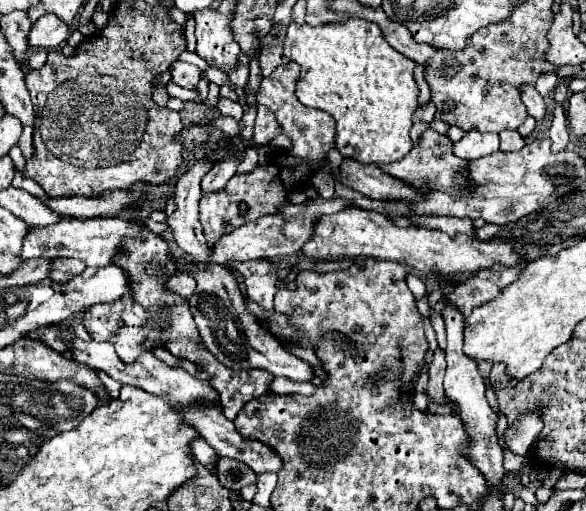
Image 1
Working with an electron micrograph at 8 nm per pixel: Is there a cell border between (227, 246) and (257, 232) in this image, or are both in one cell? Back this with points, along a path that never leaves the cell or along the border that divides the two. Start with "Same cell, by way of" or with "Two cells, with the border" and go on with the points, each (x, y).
Same cell, by way of (240, 235)

